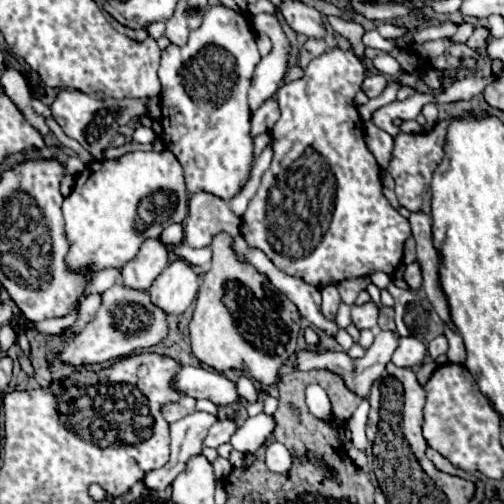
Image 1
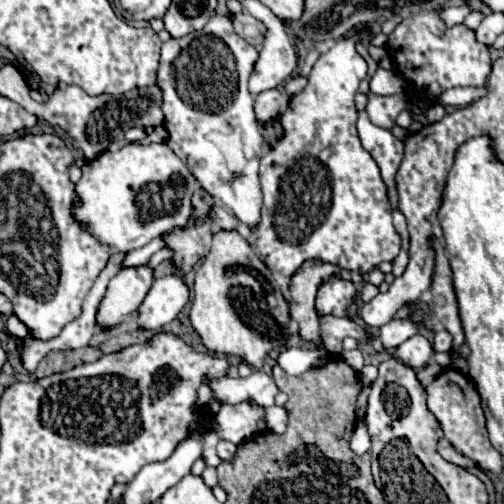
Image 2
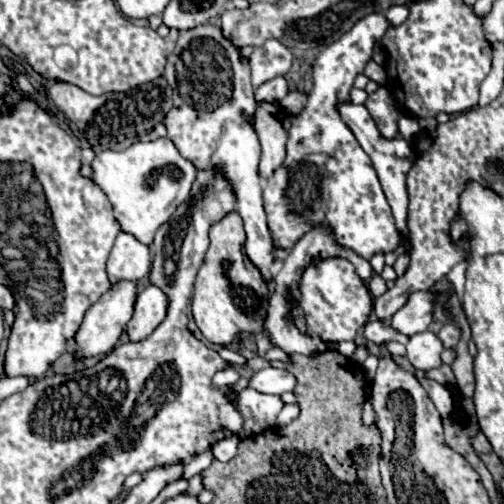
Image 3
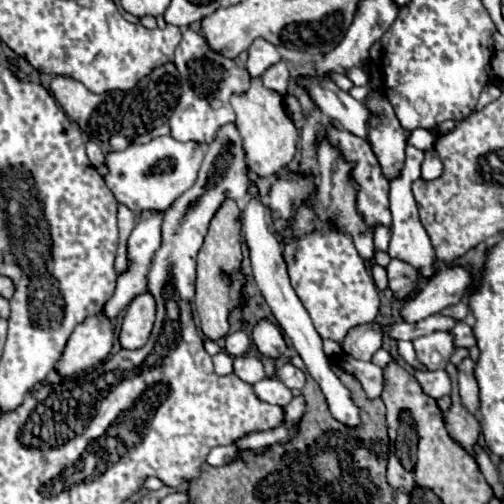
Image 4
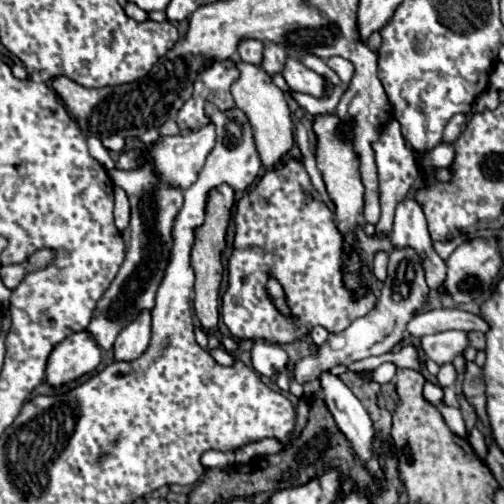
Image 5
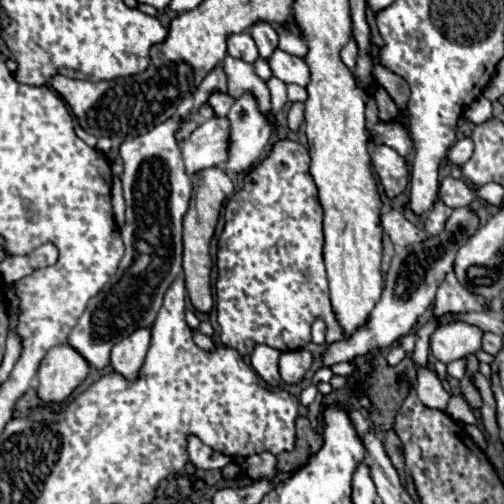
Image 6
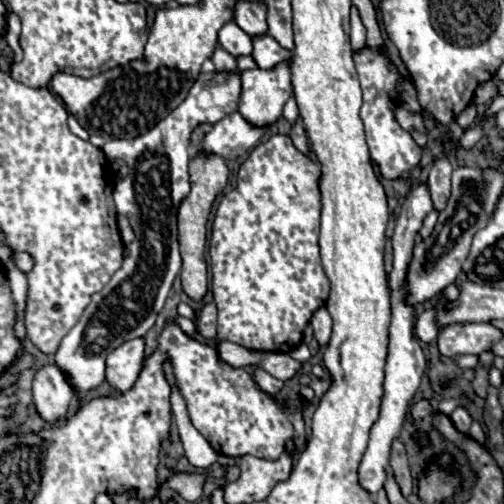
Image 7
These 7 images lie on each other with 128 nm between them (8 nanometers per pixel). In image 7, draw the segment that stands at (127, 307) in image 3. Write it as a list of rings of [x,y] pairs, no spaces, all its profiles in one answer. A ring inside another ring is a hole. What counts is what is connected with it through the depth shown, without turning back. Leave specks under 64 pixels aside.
[[[48,364],[36,372],[34,384],[34,406],[44,422],[56,422],[66,416],[70,400],[74,398],[72,386],[68,384],[64,372],[54,364]]]

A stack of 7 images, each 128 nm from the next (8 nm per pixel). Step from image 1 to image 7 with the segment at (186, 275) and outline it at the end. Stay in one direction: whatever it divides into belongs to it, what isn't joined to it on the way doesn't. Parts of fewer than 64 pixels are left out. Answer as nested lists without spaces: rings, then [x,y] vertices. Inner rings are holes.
[[[136,338],[118,346],[106,358],[106,382],[116,392],[126,392],[136,382],[142,370],[144,338]]]

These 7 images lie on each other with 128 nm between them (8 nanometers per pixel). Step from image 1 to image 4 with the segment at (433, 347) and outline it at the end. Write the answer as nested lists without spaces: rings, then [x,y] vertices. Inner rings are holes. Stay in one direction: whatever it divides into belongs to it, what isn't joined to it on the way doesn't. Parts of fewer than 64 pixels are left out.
[[[458,322],[452,330],[450,330],[456,338],[456,346],[466,346],[466,348],[472,348],[476,344],[476,338],[474,338],[474,332],[472,328],[466,324],[466,322]]]

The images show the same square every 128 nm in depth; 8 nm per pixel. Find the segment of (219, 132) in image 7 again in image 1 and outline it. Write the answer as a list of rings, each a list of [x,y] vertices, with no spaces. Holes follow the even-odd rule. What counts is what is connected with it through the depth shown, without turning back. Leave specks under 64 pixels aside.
[[[170,148],[162,152],[136,150],[120,158],[90,162],[76,176],[74,188],[62,204],[70,240],[68,266],[72,270],[84,270],[86,266],[96,270],[124,266],[138,254],[144,240],[158,238],[174,222],[184,222],[188,216],[188,198],[182,166]]]

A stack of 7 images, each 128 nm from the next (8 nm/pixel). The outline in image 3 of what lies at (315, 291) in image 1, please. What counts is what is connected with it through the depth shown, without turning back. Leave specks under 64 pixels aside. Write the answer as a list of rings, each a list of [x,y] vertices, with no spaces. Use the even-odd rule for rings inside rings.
[[[372,320],[364,326],[364,338],[366,342],[374,342],[374,344],[386,344],[386,342],[400,342],[400,344],[406,344],[410,338],[398,330],[394,330],[388,322],[384,320]]]

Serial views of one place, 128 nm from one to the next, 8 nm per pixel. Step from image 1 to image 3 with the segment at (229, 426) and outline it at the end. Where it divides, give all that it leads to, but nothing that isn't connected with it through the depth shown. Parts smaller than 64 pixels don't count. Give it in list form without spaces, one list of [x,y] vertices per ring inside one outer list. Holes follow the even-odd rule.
[[[246,388],[236,396],[236,406],[244,416],[244,430],[240,432],[240,436],[246,438],[260,434],[266,428],[274,428],[276,416],[284,408],[284,402],[280,396],[262,394],[254,388]]]

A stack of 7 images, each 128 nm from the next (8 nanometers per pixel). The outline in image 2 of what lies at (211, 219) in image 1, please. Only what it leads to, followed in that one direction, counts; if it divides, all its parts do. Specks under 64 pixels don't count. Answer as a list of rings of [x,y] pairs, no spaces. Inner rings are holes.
[[[214,206],[210,210],[210,216],[214,220],[212,232],[218,232],[218,230],[236,230],[238,228],[238,220],[234,216],[230,216],[222,206]]]

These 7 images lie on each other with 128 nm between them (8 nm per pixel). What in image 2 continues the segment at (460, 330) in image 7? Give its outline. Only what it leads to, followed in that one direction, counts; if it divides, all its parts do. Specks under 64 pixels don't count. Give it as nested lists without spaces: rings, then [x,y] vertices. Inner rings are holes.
[[[416,334],[398,346],[398,352],[394,356],[412,368],[424,368],[432,360],[434,348],[428,338],[424,338],[422,334]]]

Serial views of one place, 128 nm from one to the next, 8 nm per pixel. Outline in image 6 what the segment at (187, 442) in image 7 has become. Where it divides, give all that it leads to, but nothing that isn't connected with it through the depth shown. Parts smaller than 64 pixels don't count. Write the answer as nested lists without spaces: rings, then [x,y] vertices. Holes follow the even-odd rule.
[[[190,434],[188,436],[188,458],[190,458],[190,462],[196,466],[196,468],[202,468],[202,470],[220,470],[220,468],[224,468],[228,462],[230,462],[230,458],[228,456],[224,456],[224,454],[220,454],[220,452],[214,452],[212,448],[208,448],[198,436],[194,436],[194,434]]]

